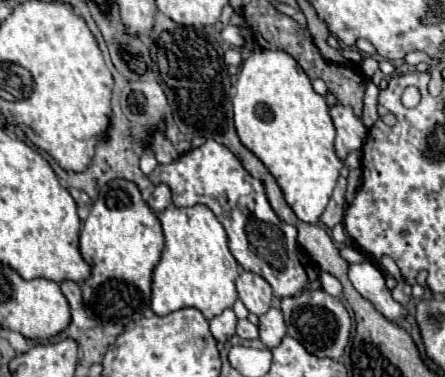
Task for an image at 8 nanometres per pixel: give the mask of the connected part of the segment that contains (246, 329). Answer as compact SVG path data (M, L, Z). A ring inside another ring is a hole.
M239 320L239 322L237 322L237 336L239 336L239 338L253 340L253 338L259 338L259 330L257 330L257 326L253 326L249 320Z

